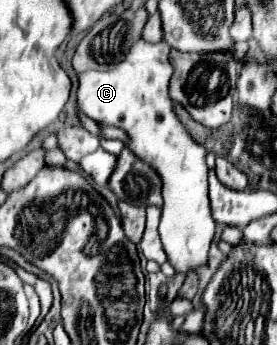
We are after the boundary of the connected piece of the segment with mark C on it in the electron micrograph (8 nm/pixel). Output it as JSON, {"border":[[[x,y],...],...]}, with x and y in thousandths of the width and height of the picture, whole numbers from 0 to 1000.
{"border":[[[491,119],[448,177],[397,206],[310,206],[282,217],[282,310],[354,362],[397,362],[455,380],[455,426],[520,472],[549,478],[585,519],[592,594],[570,675],[614,768],[643,791],[708,786],[744,762],[780,646],[758,623],[744,432],[715,420],[628,328],[606,275],[621,188],[606,177],[606,125]]]}

